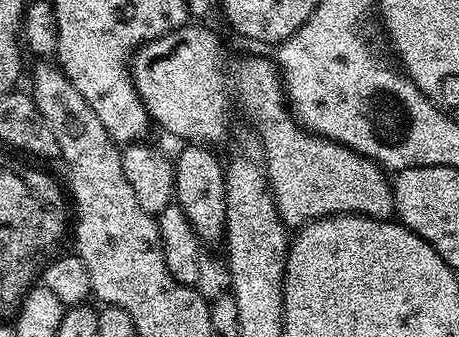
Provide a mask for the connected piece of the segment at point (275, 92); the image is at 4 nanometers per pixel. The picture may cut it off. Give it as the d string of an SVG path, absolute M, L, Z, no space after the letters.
M184 25L176 31L165 33L153 41L143 44L135 52L129 66L131 80L145 105L152 124L156 128L164 127L171 135L187 139L191 143L216 145L227 135L227 126L231 123L231 106L243 111L243 115L255 126L259 139L263 142L263 159L266 186L271 188L275 199L275 208L283 226L298 229L313 219L323 219L326 215L372 215L375 219L391 219L395 209L395 193L388 172L374 163L369 157L349 149L343 143L331 139L322 139L300 127L291 114L283 80L279 68L270 58L263 55L247 55L244 59L227 59L219 39L207 25Z

